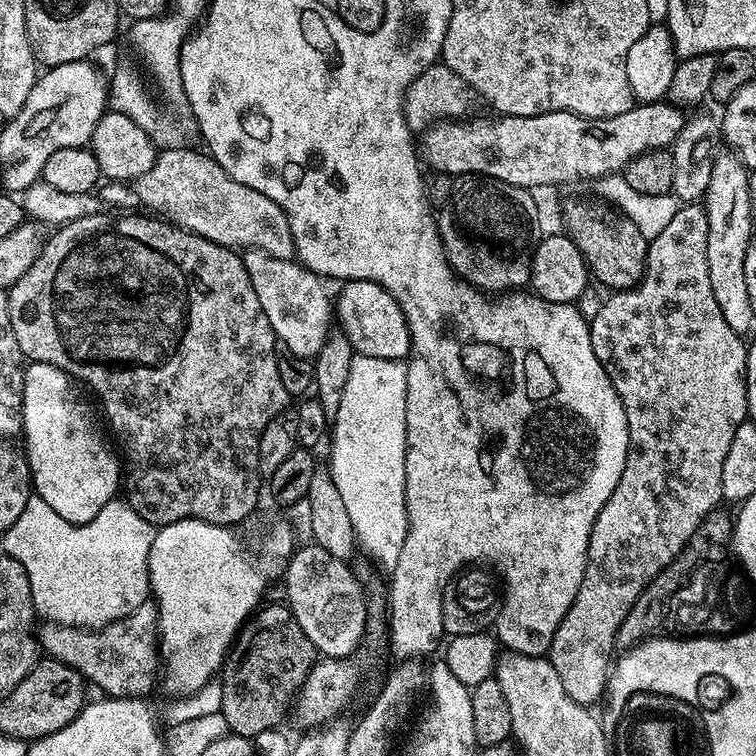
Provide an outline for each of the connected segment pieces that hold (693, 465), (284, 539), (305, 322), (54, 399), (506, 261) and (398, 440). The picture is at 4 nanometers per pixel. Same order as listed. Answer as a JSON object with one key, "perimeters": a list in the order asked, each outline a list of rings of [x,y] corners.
{"perimeters":[[[[688,202],[688,203],[685,203],[685,204],[684,204],[684,205],[683,205],[683,206],[680,206],[680,207],[677,207],[677,210],[676,210],[676,213],[675,213],[675,214],[674,214],[674,218],[670,218],[670,223],[668,223],[668,225],[666,225],[666,226],[665,226],[665,228],[663,228],[663,230],[662,230],[662,234],[658,234],[658,235],[657,235],[657,236],[656,236],[656,237],[655,237],[655,238],[654,238],[654,239],[652,239],[652,240],[649,240],[649,242],[648,242],[648,253],[647,253],[647,254],[646,254],[646,266],[645,266],[645,267],[644,267],[644,276],[643,276],[643,277],[642,277],[642,279],[641,279],[641,280],[640,280],[640,281],[639,281],[639,282],[638,282],[638,283],[636,283],[636,285],[634,285],[634,287],[633,287],[633,288],[625,288],[625,289],[623,289],[623,290],[616,290],[616,291],[613,291],[613,292],[612,292],[612,293],[611,293],[611,295],[609,295],[609,296],[612,296],[612,297],[610,297],[610,298],[609,298],[609,300],[608,300],[608,297],[607,297],[607,299],[605,299],[605,300],[604,300],[604,301],[603,301],[603,303],[601,303],[601,306],[600,306],[600,309],[599,309],[599,310],[598,310],[598,314],[594,314],[594,318],[593,318],[593,319],[592,319],[592,321],[590,321],[590,323],[589,323],[589,325],[588,325],[588,329],[589,329],[589,330],[590,330],[590,342],[591,342],[591,343],[592,343],[592,345],[593,345],[593,346],[594,346],[594,354],[598,354],[598,362],[602,362],[602,370],[606,370],[606,374],[607,374],[607,375],[608,375],[608,377],[609,377],[609,378],[610,378],[610,382],[611,382],[611,383],[612,383],[612,385],[613,385],[613,386],[614,386],[614,390],[615,390],[615,391],[616,391],[616,393],[617,393],[617,394],[618,394],[618,398],[619,398],[619,399],[620,399],[620,401],[621,401],[621,402],[622,402],[622,410],[626,410],[626,426],[627,426],[627,427],[628,427],[628,453],[627,453],[627,454],[626,454],[626,466],[625,466],[625,467],[624,467],[624,469],[623,469],[623,470],[622,470],[622,478],[618,478],[618,486],[614,486],[614,494],[610,494],[610,498],[609,498],[609,499],[608,499],[608,501],[607,501],[607,502],[606,502],[606,506],[602,506],[602,510],[601,510],[601,511],[600,511],[600,513],[599,513],[599,514],[598,514],[598,518],[597,518],[597,519],[596,519],[596,521],[595,521],[595,522],[594,522],[594,526],[593,526],[593,527],[592,527],[592,529],[591,529],[591,530],[590,530],[590,542],[589,542],[589,543],[588,543],[588,561],[587,561],[587,562],[586,562],[586,570],[585,570],[585,571],[584,571],[584,577],[583,577],[583,578],[582,578],[582,586],[578,586],[578,594],[577,594],[577,595],[576,595],[576,597],[575,597],[575,598],[574,598],[574,602],[573,602],[573,603],[572,603],[572,605],[571,605],[571,606],[570,606],[570,610],[566,610],[566,618],[562,618],[562,622],[561,622],[561,623],[560,623],[560,625],[559,625],[559,626],[558,626],[558,630],[554,630],[554,638],[553,638],[553,639],[552,639],[552,641],[551,641],[551,642],[550,642],[550,650],[549,650],[549,651],[548,651],[548,655],[547,655],[547,657],[546,657],[546,659],[547,659],[547,660],[548,660],[548,661],[550,661],[550,662],[551,662],[551,663],[552,663],[552,665],[553,665],[553,666],[554,666],[554,670],[558,670],[558,678],[562,678],[562,686],[566,686],[566,694],[570,694],[570,698],[574,698],[574,702],[578,702],[578,703],[579,703],[579,704],[583,704],[583,705],[585,705],[585,706],[592,706],[592,705],[595,705],[595,703],[594,703],[594,702],[595,702],[595,700],[596,700],[596,699],[598,699],[598,698],[599,698],[599,696],[600,696],[600,695],[602,695],[602,694],[603,694],[603,692],[604,692],[604,688],[605,688],[605,692],[606,692],[606,685],[607,685],[607,684],[608,684],[608,683],[609,683],[609,680],[610,680],[610,660],[609,660],[609,664],[608,664],[608,655],[610,655],[610,654],[611,654],[611,652],[612,652],[612,648],[613,648],[613,649],[614,649],[614,645],[615,645],[615,644],[616,644],[616,635],[617,635],[617,634],[618,634],[618,630],[619,630],[619,629],[620,629],[620,627],[621,627],[621,626],[622,626],[622,622],[623,622],[623,621],[624,621],[624,619],[625,619],[625,618],[626,618],[626,614],[627,614],[627,613],[628,613],[628,611],[630,611],[630,609],[631,609],[631,608],[632,608],[632,607],[633,607],[633,606],[634,606],[634,602],[635,602],[635,601],[636,601],[636,599],[637,599],[637,598],[638,598],[638,594],[642,594],[642,590],[643,590],[643,589],[644,589],[644,588],[645,588],[645,586],[647,586],[647,584],[648,584],[648,583],[649,583],[649,582],[650,582],[650,581],[651,581],[651,580],[653,580],[653,579],[654,579],[654,578],[655,578],[655,576],[656,576],[656,575],[658,575],[658,574],[659,574],[659,572],[660,572],[660,571],[662,571],[662,569],[664,569],[664,568],[665,568],[665,567],[666,567],[666,566],[670,566],[670,562],[674,562],[674,558],[678,558],[678,557],[679,557],[679,556],[680,556],[680,552],[681,552],[681,551],[682,551],[682,549],[683,549],[683,548],[684,548],[684,547],[685,547],[685,546],[686,546],[686,545],[687,545],[687,544],[688,544],[688,543],[690,543],[690,542],[691,542],[691,541],[692,541],[692,537],[693,537],[693,536],[695,536],[695,534],[696,534],[696,531],[697,531],[697,530],[698,530],[698,526],[702,526],[702,522],[703,522],[703,521],[704,521],[704,520],[705,520],[705,519],[706,519],[706,518],[707,518],[707,517],[708,517],[708,516],[709,516],[709,515],[710,515],[710,514],[711,514],[711,513],[712,513],[712,512],[714,512],[714,511],[717,511],[717,508],[718,508],[718,505],[719,505],[719,504],[716,504],[716,503],[718,503],[718,502],[719,502],[719,503],[721,503],[721,500],[722,500],[722,465],[723,465],[723,464],[725,464],[725,463],[726,463],[726,454],[727,454],[727,453],[728,453],[728,451],[730,451],[730,442],[731,442],[731,441],[732,441],[732,440],[733,440],[733,439],[734,439],[734,430],[738,430],[738,426],[742,426],[742,425],[743,425],[743,424],[744,424],[744,423],[745,423],[745,422],[746,422],[746,421],[747,421],[747,420],[748,420],[748,407],[747,407],[747,406],[746,406],[746,358],[747,358],[747,357],[748,357],[748,344],[747,344],[747,343],[746,343],[746,340],[745,340],[745,337],[742,337],[742,336],[739,336],[739,335],[738,335],[738,333],[737,333],[737,332],[735,332],[735,331],[734,331],[734,330],[730,330],[730,325],[728,325],[728,323],[726,323],[726,318],[722,318],[722,310],[718,310],[718,301],[716,301],[716,300],[715,300],[715,299],[714,299],[714,290],[713,290],[713,288],[712,288],[712,287],[710,287],[710,269],[708,269],[708,267],[707,267],[707,266],[706,266],[706,238],[707,238],[707,237],[708,237],[708,219],[707,219],[707,218],[706,218],[706,214],[705,214],[705,213],[704,213],[704,206],[703,206],[703,203],[700,203],[700,202]]],[[[179,520],[173,524],[165,524],[159,529],[154,538],[154,542],[150,546],[150,554],[148,555],[148,587],[150,589],[151,599],[154,601],[157,610],[156,627],[158,629],[158,656],[162,661],[162,676],[164,672],[164,688],[168,692],[176,692],[177,697],[189,696],[198,691],[202,687],[214,680],[214,677],[223,669],[226,657],[229,655],[230,649],[233,647],[234,641],[241,635],[242,629],[246,621],[261,607],[262,601],[265,599],[264,591],[268,588],[268,583],[272,579],[279,577],[283,573],[288,559],[292,557],[294,547],[297,542],[292,537],[293,525],[291,524],[272,524],[268,528],[262,542],[264,544],[264,553],[247,552],[244,544],[235,536],[231,527],[222,524],[211,524],[205,520]]],[[[249,248],[243,251],[244,265],[258,302],[270,321],[279,343],[298,357],[315,359],[332,331],[334,306],[323,279],[296,260],[274,258],[264,250]]],[[[29,363],[24,369],[24,451],[28,458],[28,468],[32,471],[32,486],[35,495],[42,498],[42,502],[46,502],[46,506],[50,506],[50,510],[54,510],[54,514],[58,514],[66,522],[71,524],[85,524],[90,522],[94,515],[94,510],[103,510],[106,502],[117,499],[118,493],[122,488],[122,464],[116,456],[100,441],[100,436],[96,433],[96,428],[92,425],[92,416],[88,412],[84,412],[84,408],[78,401],[72,400],[73,381],[62,370],[58,370],[58,366],[50,366],[49,364],[33,364]]],[[[462,176],[453,183],[450,206],[438,216],[440,241],[444,244],[444,253],[452,271],[471,288],[485,294],[507,294],[523,289],[531,281],[532,251],[536,249],[541,231],[540,208],[532,196],[535,195],[527,188],[491,180],[488,176]]],[[[353,355],[350,362],[350,378],[346,378],[346,390],[342,390],[342,402],[338,402],[338,410],[330,420],[330,444],[332,440],[332,453],[328,456],[326,467],[332,473],[334,485],[338,486],[339,496],[346,505],[350,514],[350,522],[356,532],[359,547],[376,564],[381,564],[384,570],[392,569],[402,554],[402,542],[406,542],[408,529],[408,515],[406,514],[406,374],[408,365],[403,360],[387,360],[386,358],[370,358],[369,356]]]]}

